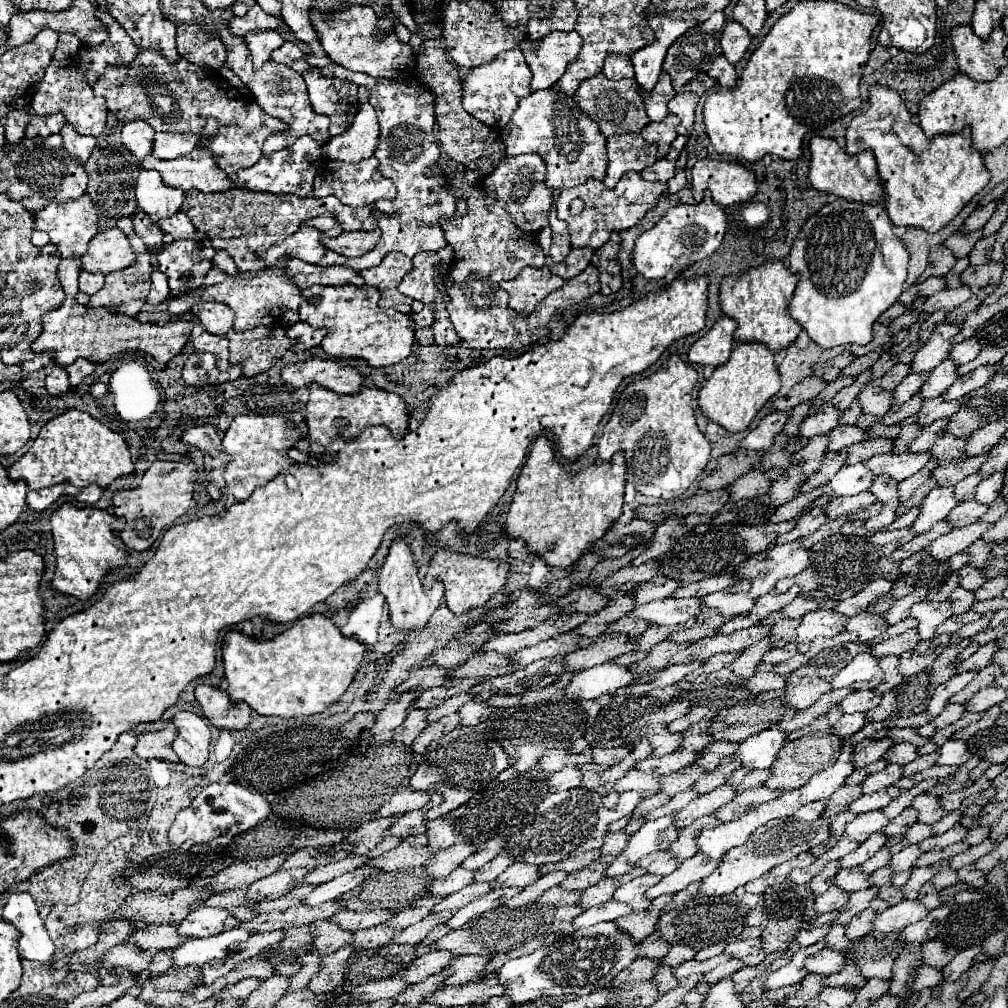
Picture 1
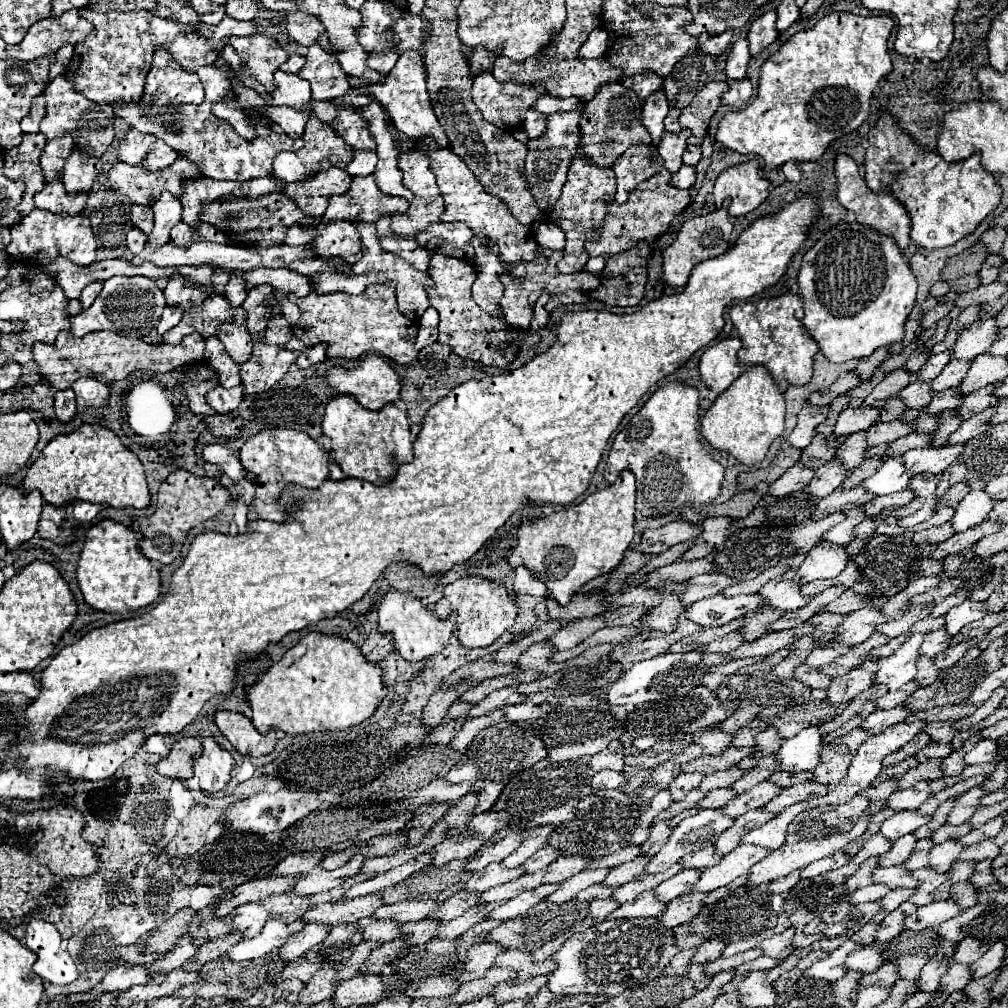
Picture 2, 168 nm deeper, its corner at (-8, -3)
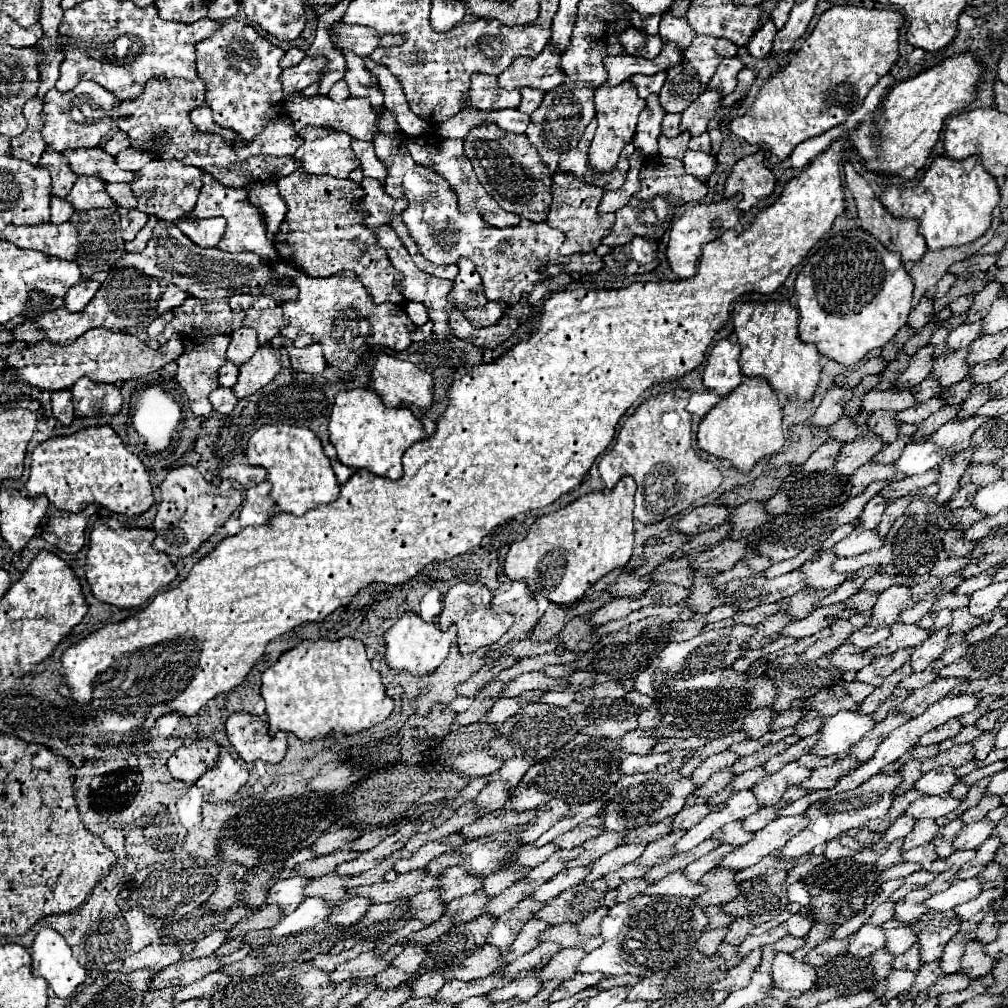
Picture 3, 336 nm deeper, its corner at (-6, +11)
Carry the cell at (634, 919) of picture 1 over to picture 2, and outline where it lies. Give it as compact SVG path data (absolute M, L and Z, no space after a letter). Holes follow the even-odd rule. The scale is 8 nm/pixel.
M697 892L697 894L683 894L683 896L671 900L671 902L667 904L665 912L663 912L661 916L657 916L657 918L659 918L659 922L661 922L667 930L671 930L671 928L675 928L675 926L679 926L679 924L685 924L685 922L689 922L693 916L699 914L699 910L701 910L701 906L703 906L703 904L701 904L703 898L705 898L705 894L701 894L701 892Z

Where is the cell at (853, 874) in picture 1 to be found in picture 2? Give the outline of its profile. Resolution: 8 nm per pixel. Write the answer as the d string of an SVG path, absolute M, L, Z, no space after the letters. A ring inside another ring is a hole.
M891 866L891 868L877 868L871 874L875 884L885 884L889 888L915 888L919 882L909 876L909 870L901 866Z

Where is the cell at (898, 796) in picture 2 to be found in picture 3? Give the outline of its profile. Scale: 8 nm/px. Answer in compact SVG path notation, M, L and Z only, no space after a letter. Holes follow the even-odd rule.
M943 766L943 768L937 768L937 770L923 774L915 782L915 788L921 790L923 794L947 794L947 792L951 792L951 788L957 782L959 782L959 776L955 774L955 768Z

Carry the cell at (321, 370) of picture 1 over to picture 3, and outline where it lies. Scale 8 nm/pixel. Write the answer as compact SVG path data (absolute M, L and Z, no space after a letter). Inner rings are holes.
M389 354L377 356L371 388L381 396L381 400L385 400L385 406L391 406L391 408L397 408L397 406L411 408L411 406L415 406L419 410L429 410L433 406L433 376L419 370L411 362L403 362L399 358L389 356Z

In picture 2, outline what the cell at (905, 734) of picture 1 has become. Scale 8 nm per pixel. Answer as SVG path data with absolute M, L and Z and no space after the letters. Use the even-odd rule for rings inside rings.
M935 722L935 724L927 724L923 728L923 732L927 736L931 736L933 742L945 742L945 744L949 744L953 740L953 734L955 734L955 730L951 726L953 726L953 722Z

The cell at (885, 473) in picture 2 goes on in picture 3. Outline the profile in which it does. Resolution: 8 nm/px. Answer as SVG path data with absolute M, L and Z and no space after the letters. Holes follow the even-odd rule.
M911 442L901 458L895 462L895 466L905 474L905 476L913 476L913 474L923 474L927 470L933 470L941 464L941 458L945 458L947 452L937 444L929 444L929 442Z

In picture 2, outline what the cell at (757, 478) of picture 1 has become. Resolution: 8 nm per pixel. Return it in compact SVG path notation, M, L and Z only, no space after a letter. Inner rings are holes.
M795 464L783 476L779 476L775 482L769 484L767 494L787 496L791 492L797 492L797 490L805 488L811 482L811 476L813 476L813 468L807 468L803 464Z

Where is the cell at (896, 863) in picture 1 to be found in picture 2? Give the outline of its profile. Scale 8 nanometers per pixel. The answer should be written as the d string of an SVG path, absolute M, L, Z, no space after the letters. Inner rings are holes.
M943 842L937 844L929 850L929 868L933 868L935 872L943 874L951 868L953 862L957 862L957 856L963 852L963 846L957 842Z

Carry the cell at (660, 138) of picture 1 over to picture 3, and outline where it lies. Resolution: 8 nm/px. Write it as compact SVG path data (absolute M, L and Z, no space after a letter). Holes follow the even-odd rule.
M679 134L677 138L659 136L659 154L661 156L673 156L673 158L683 160L683 154L687 150L689 140L691 140L691 134Z

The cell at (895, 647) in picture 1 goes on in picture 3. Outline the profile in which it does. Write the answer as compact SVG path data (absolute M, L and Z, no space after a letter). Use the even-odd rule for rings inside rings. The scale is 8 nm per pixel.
M961 608L961 610L955 610L953 612L953 622L949 624L951 628L951 634L957 634L957 632L967 632L979 624L983 624L983 618L981 616L973 616L967 608Z

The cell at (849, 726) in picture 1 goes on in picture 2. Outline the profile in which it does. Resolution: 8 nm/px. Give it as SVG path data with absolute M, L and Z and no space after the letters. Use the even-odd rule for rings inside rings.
M897 706L897 708L891 708L891 710L875 710L873 714L869 714L863 720L861 728L869 734L879 734L889 726L893 726L897 722L903 722L909 714L911 714L911 710L907 710L903 706Z

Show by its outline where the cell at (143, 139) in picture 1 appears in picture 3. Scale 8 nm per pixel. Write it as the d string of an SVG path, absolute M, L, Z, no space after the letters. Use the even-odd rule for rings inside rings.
M117 132L111 140L107 140L105 142L105 146L101 146L107 154L111 154L111 156L115 156L115 154L119 154L121 150L127 150L129 148L129 138L125 138L125 134L121 134L121 132Z

